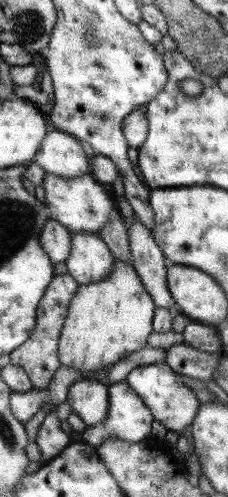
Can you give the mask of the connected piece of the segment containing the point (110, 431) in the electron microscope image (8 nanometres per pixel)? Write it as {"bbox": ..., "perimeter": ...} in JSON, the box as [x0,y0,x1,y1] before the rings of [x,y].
{"bbox":[81,381,154,449],"perimeter":[[[125,381],[110,385],[109,403],[104,423],[86,426],[81,441],[97,449],[107,439],[137,443],[149,437],[154,416]]]}

